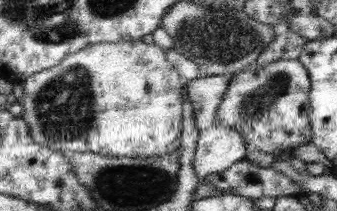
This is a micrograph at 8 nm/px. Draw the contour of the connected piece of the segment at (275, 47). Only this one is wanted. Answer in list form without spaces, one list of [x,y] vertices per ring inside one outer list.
[[[284,22],[276,25],[273,30],[275,31],[274,37],[267,46],[264,46],[256,61],[256,67],[266,65],[280,58],[298,60],[303,54],[305,45],[309,42],[298,32],[288,29]]]

